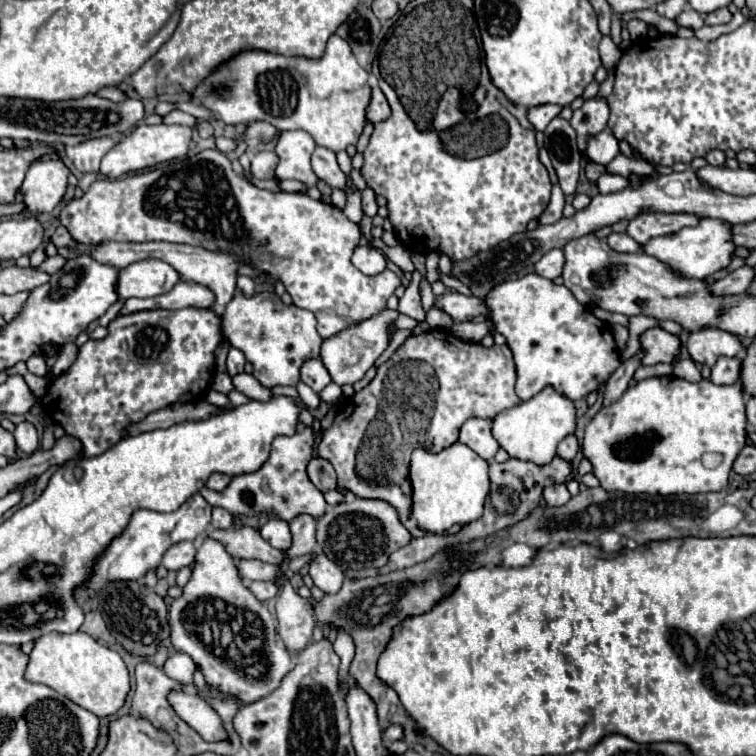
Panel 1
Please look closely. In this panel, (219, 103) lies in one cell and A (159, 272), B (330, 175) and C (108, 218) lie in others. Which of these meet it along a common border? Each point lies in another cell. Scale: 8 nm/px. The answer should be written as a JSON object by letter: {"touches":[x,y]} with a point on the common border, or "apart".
{"A":"apart","B":{"touches":[327,148]},"C":"apart"}

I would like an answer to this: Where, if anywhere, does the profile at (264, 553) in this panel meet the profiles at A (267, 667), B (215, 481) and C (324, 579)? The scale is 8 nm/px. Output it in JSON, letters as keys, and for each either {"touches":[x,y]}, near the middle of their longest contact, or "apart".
{"A":{"touches":[222,545]},"B":"apart","C":"apart"}

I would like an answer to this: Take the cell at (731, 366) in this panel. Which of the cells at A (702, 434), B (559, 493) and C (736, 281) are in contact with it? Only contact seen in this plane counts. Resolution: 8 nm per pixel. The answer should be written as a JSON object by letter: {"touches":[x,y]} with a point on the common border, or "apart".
{"A":{"touches":[723,384]},"B":"apart","C":"apart"}

